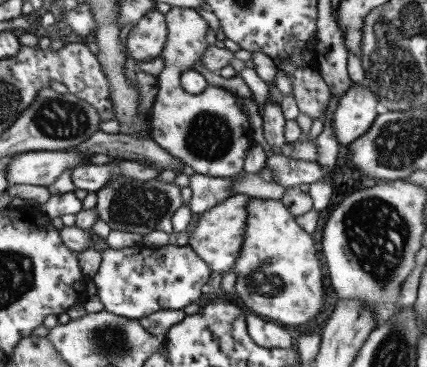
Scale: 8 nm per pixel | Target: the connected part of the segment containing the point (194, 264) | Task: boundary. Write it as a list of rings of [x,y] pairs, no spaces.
[[[66,228],[59,230],[60,239],[66,246],[76,252],[96,250],[100,252],[98,270],[91,276],[96,288],[96,296],[104,307],[103,311],[126,319],[144,319],[158,310],[182,310],[189,304],[198,302],[202,296],[202,285],[206,284],[211,270],[202,259],[188,247],[165,245],[148,247],[143,243],[130,248],[111,250],[106,240],[91,233],[90,228]]]

